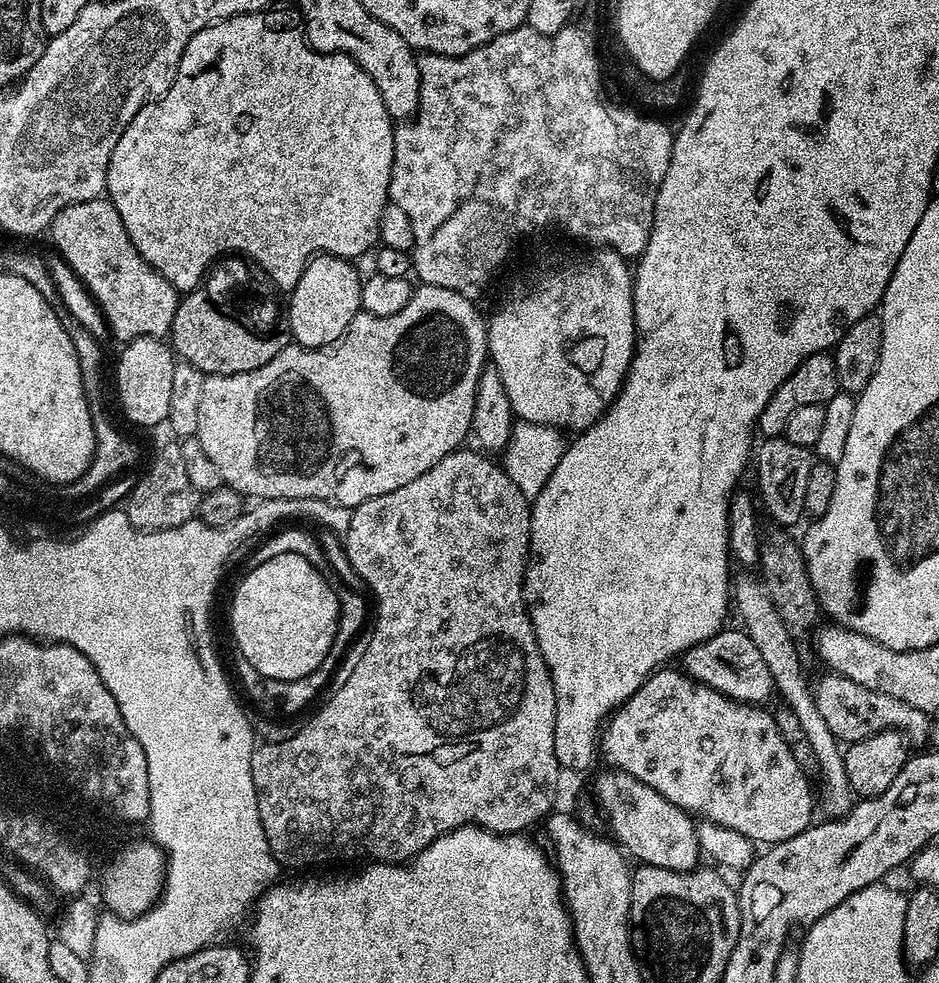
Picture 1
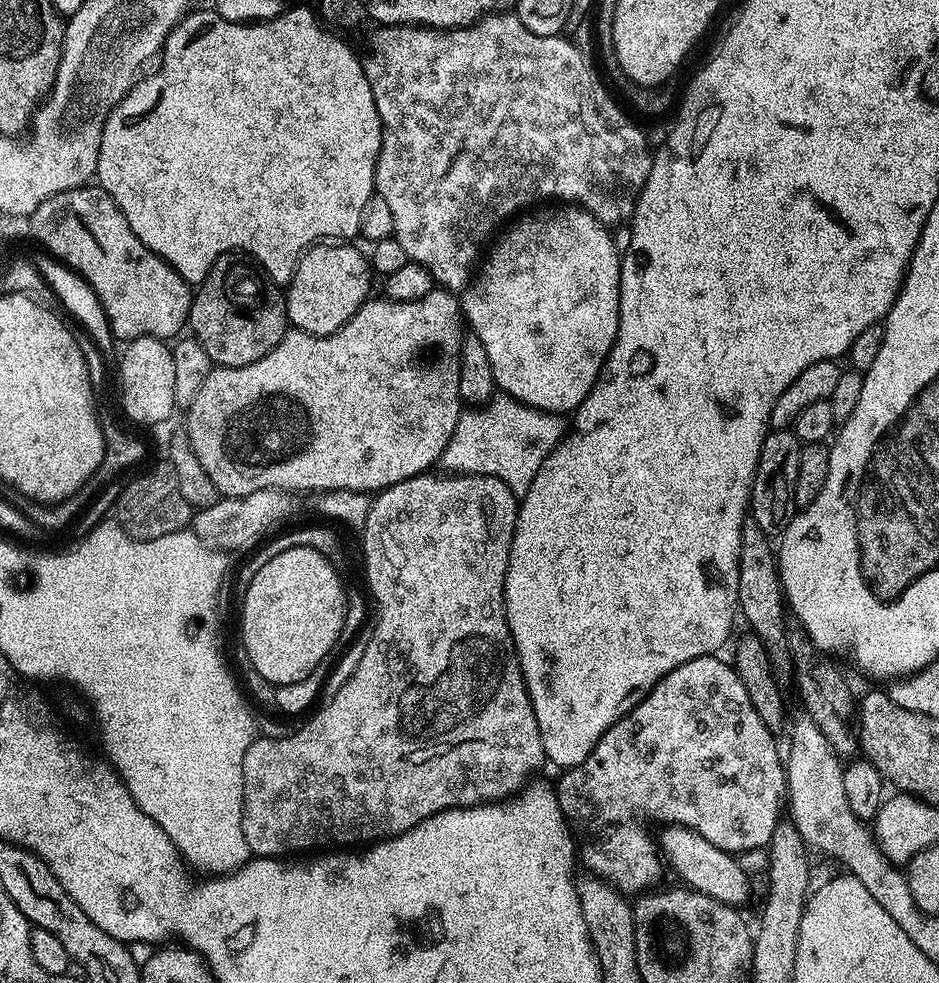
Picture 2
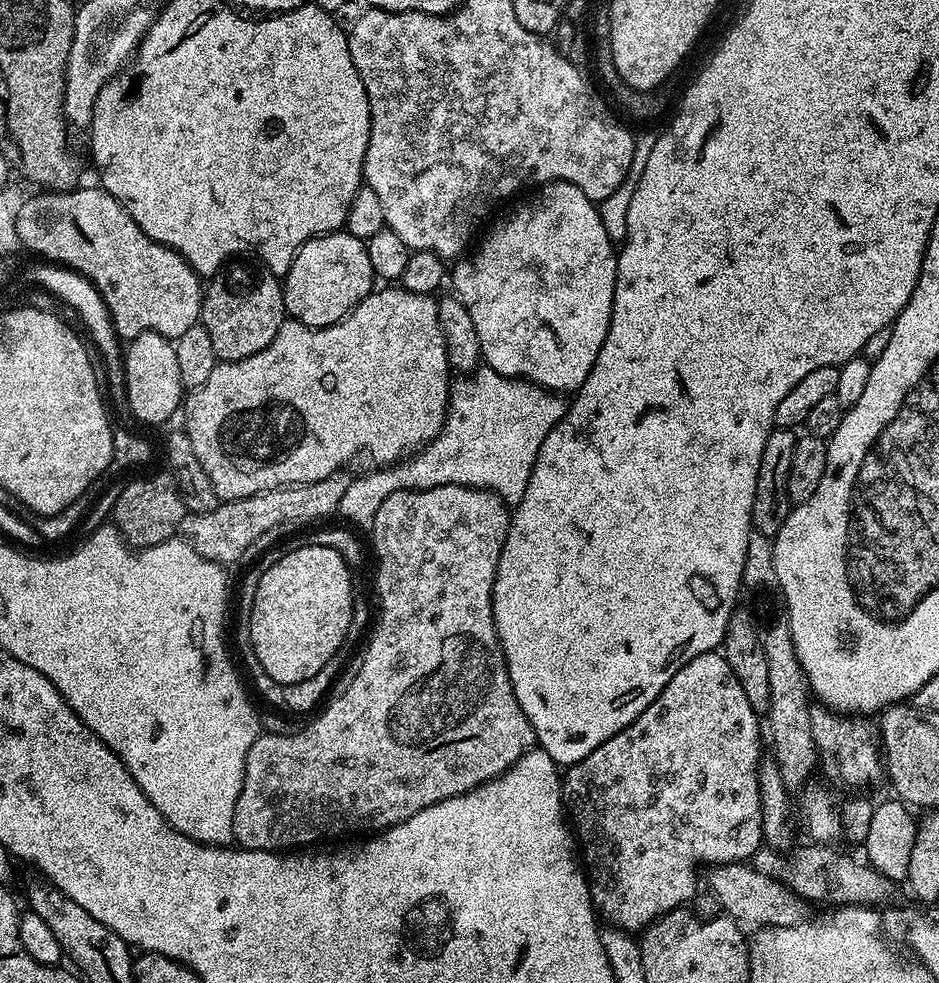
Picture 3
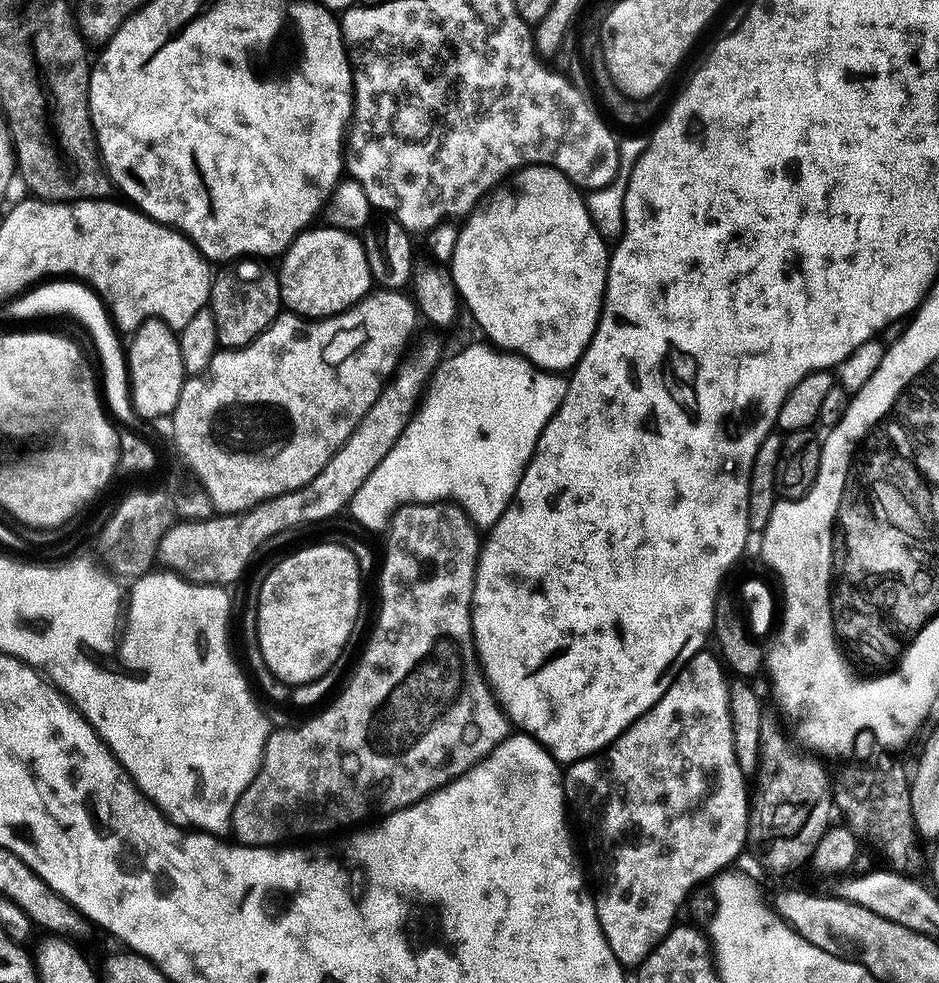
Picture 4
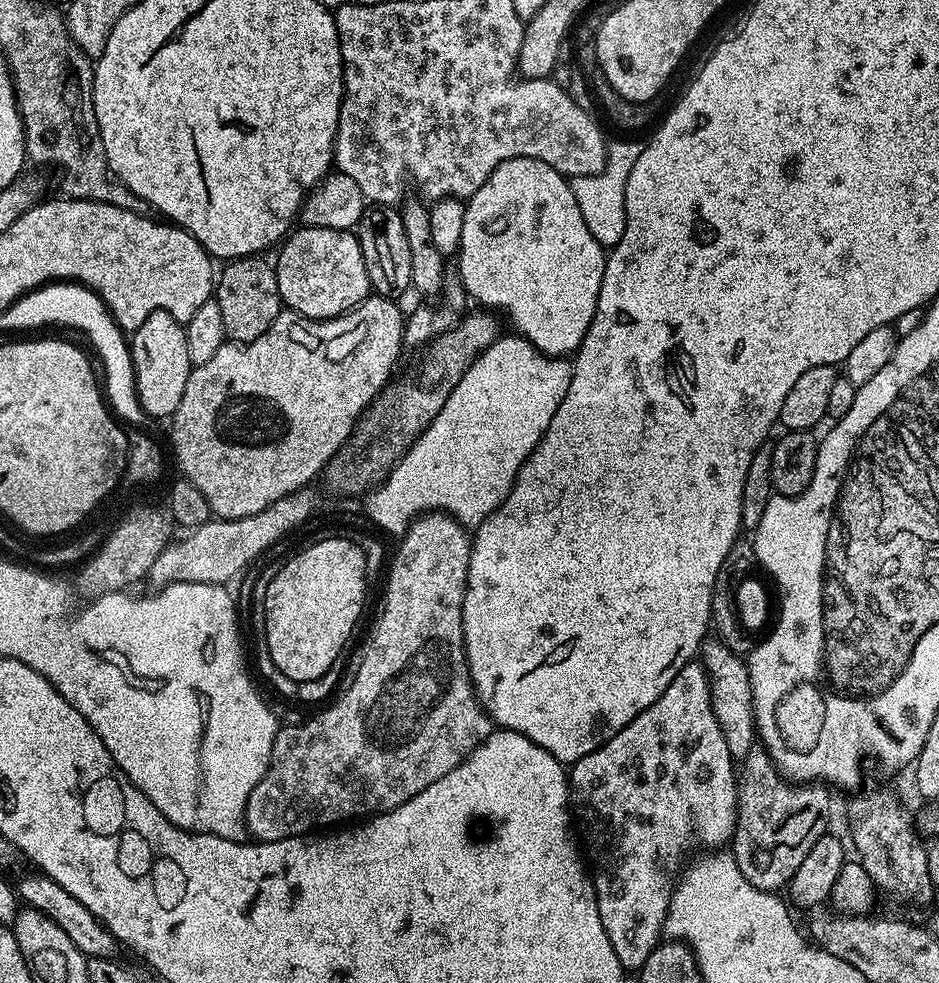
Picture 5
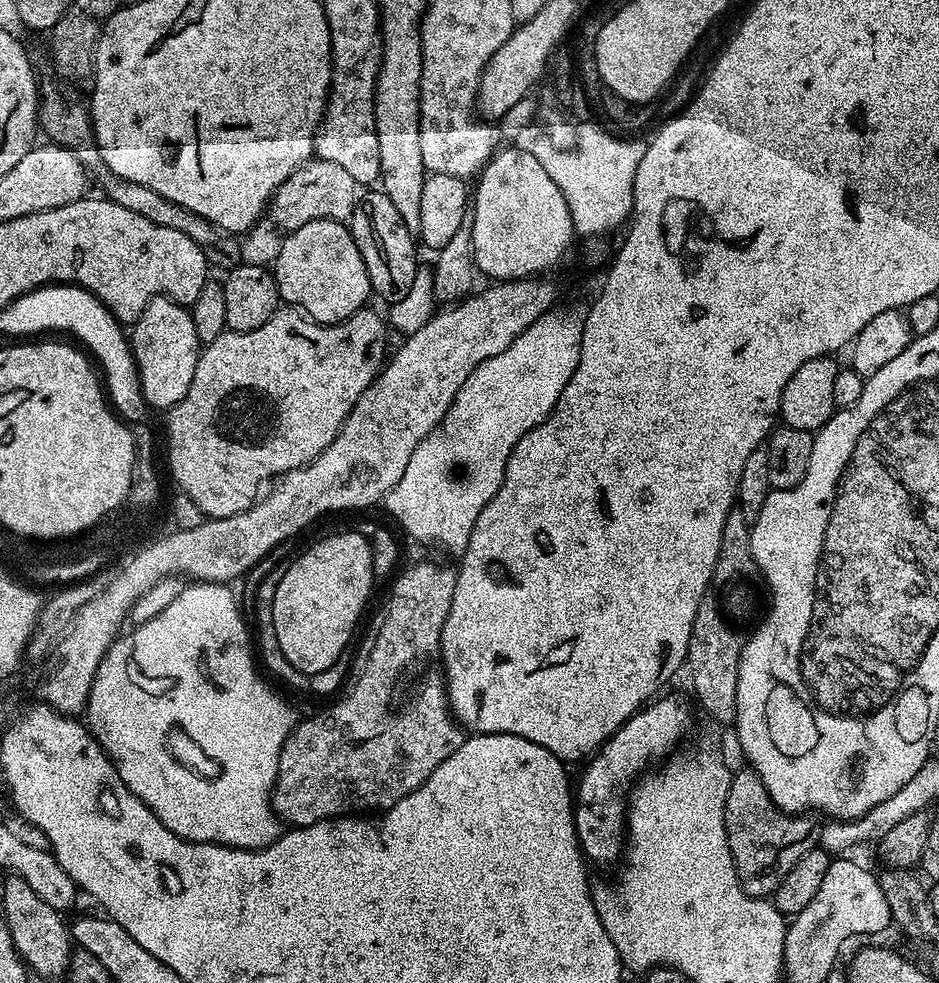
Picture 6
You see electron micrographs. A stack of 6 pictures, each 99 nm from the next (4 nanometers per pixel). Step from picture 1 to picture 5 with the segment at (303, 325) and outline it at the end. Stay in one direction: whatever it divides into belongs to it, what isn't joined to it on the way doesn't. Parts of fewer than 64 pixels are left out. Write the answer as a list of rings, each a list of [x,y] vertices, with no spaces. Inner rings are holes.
[[[300,226],[283,241],[280,250],[274,267],[280,303],[285,309],[311,320],[335,320],[370,295],[366,262],[355,231]]]

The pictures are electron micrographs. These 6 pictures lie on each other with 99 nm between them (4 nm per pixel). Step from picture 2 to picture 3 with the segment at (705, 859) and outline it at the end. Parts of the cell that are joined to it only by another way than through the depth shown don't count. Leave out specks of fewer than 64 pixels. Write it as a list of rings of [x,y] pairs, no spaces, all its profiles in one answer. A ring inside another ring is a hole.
[[[747,863],[722,864],[711,869],[712,877],[708,884],[721,904],[723,911],[737,922],[749,920],[756,926],[775,926],[776,928],[794,928],[805,923],[805,901],[797,896],[787,884],[781,882],[776,876],[760,874]]]

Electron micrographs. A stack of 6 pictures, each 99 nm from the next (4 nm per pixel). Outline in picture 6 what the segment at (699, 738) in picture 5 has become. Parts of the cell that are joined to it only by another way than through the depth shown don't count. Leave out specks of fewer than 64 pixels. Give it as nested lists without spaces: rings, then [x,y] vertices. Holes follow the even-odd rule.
[[[676,696],[660,699],[645,704],[601,744],[604,753],[600,760],[594,761],[592,768],[588,768],[588,776],[575,785],[576,839],[589,861],[612,864],[621,859],[626,848],[626,789],[637,777],[647,773],[655,765],[652,764],[655,760],[671,757],[677,751],[676,743],[687,734],[692,724],[692,712],[686,701]]]

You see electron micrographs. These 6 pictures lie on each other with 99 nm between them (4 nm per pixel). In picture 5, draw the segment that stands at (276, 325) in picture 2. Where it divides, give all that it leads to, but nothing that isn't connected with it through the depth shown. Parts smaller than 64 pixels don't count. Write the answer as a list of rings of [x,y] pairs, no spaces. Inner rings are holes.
[[[246,256],[223,265],[224,273],[219,273],[214,284],[214,299],[222,309],[222,322],[226,326],[226,337],[238,344],[254,342],[279,318],[282,305],[278,294],[278,278],[275,267],[264,258]]]

